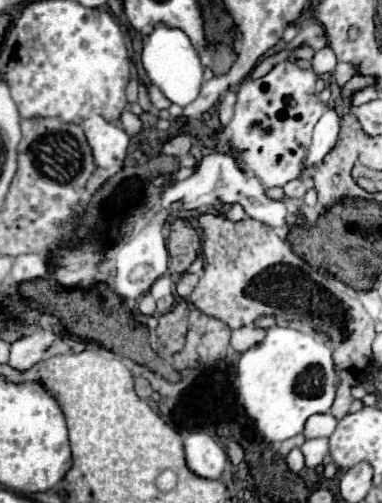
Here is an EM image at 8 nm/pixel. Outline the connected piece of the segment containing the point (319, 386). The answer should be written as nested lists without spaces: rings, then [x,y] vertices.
[[[271,327],[265,341],[245,351],[237,365],[239,401],[267,443],[285,441],[303,431],[309,415],[327,413],[335,399],[337,375],[331,349],[289,327]]]

